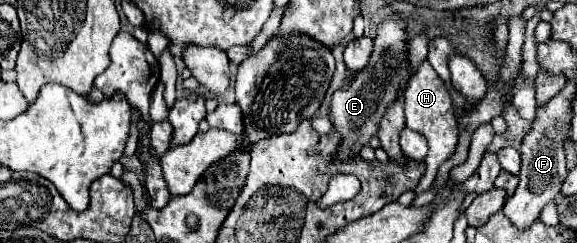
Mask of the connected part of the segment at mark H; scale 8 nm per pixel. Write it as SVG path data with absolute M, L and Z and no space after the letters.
M423 62L417 68L417 72L413 74L413 78L409 80L409 84L405 88L405 118L407 118L407 126L411 130L419 130L429 142L429 154L425 160L427 170L425 170L425 176L421 178L419 186L415 188L415 192L423 192L433 184L437 168L455 154L457 140L459 140L459 124L455 120L457 112L455 112L455 106L447 92L447 86L439 80L437 72L427 62Z

